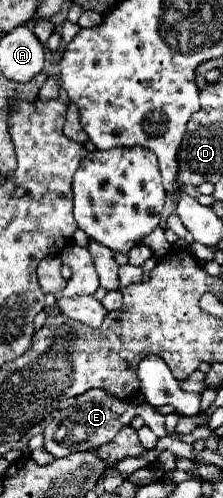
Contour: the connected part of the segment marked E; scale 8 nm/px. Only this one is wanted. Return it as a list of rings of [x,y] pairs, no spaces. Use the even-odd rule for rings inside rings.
[[[95,388],[95,390],[87,390],[85,394],[77,396],[75,406],[61,410],[51,424],[47,424],[45,428],[45,444],[43,448],[53,454],[55,458],[65,458],[67,454],[73,452],[83,452],[83,450],[95,450],[101,444],[111,442],[111,438],[115,438],[115,434],[127,426],[135,416],[141,416],[145,420],[147,426],[151,426],[151,430],[155,432],[157,438],[163,438],[167,434],[165,430],[165,416],[157,414],[147,402],[139,404],[139,406],[131,406],[129,402],[121,400],[121,398],[113,398],[111,394]]]

